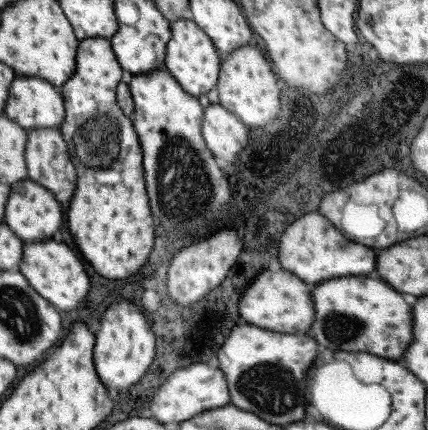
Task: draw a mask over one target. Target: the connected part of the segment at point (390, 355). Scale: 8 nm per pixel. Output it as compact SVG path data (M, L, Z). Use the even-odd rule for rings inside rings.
M366 276L336 278L314 286L314 322L310 324L312 338L328 350L370 352L388 360L398 361L411 341L410 312L408 304L398 292L384 282Z

